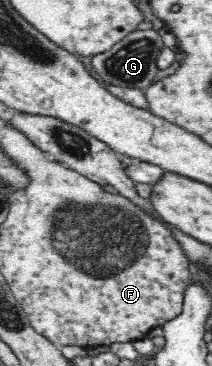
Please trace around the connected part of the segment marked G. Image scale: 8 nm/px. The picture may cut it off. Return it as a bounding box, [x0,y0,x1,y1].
[91,29,165,90]

